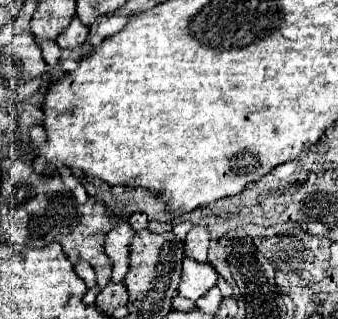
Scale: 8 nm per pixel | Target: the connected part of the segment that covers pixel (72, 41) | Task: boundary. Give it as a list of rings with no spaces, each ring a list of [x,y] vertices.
[[[75,16],[75,18],[71,20],[71,24],[65,28],[65,32],[57,38],[57,44],[59,44],[63,50],[65,50],[65,48],[77,50],[77,48],[83,46],[83,42],[87,40],[87,36],[89,36],[89,28],[83,26],[83,24],[79,22],[79,18]]]

